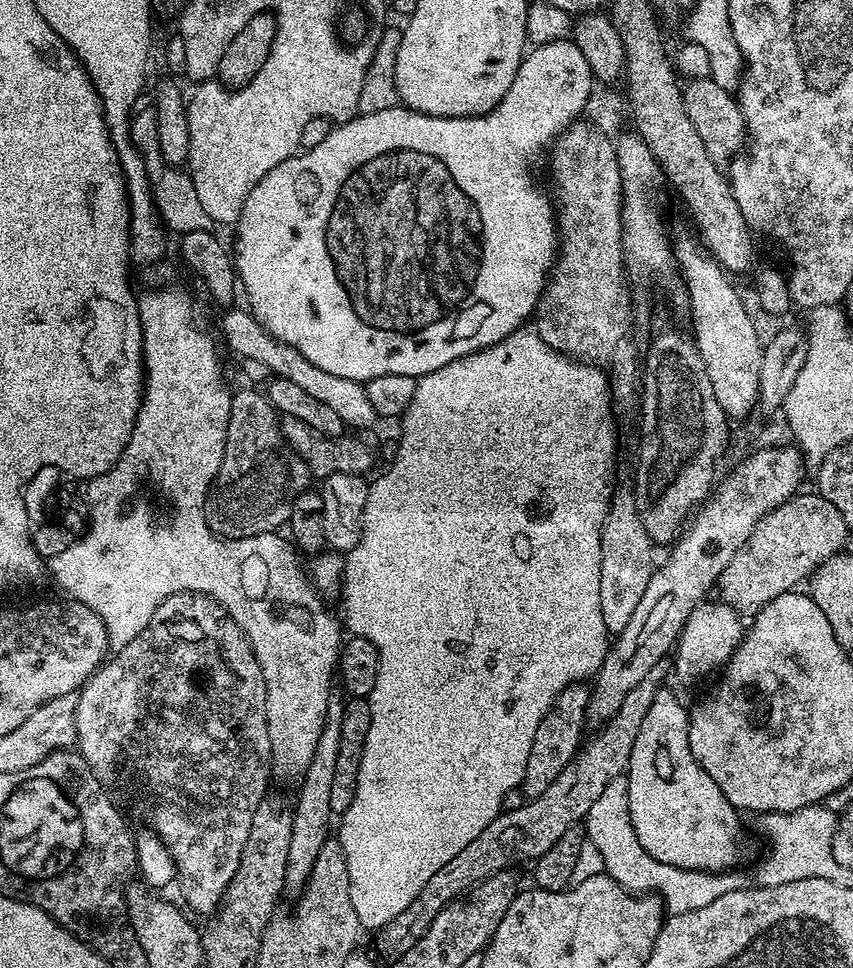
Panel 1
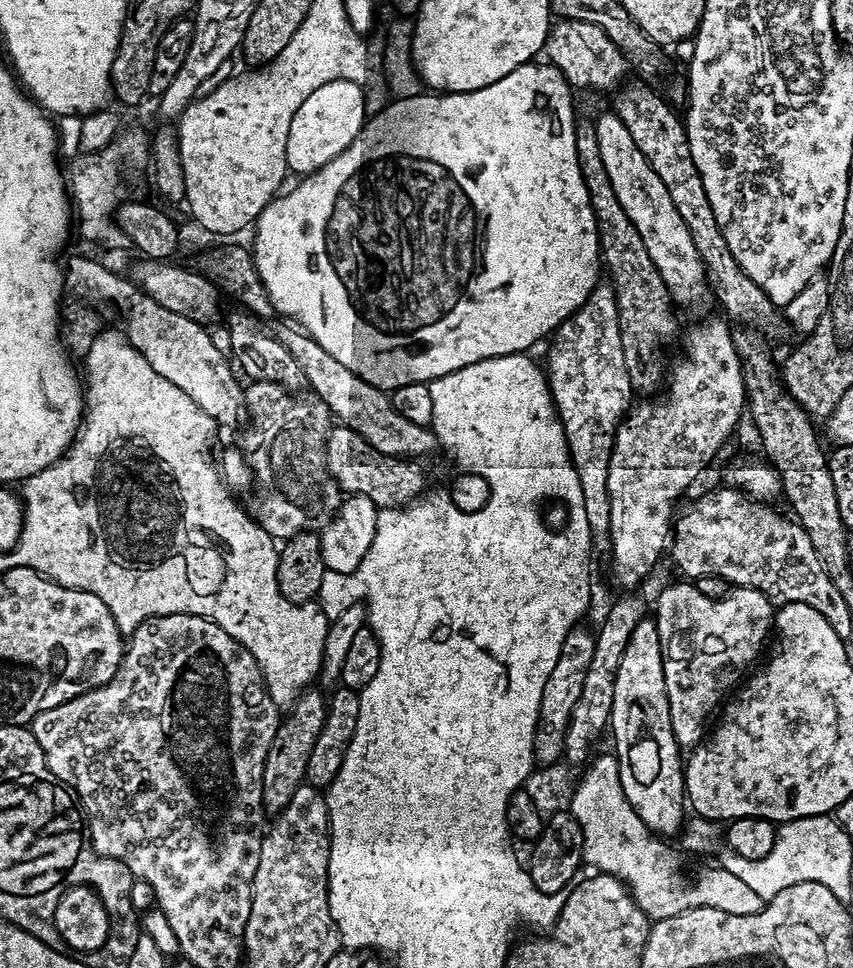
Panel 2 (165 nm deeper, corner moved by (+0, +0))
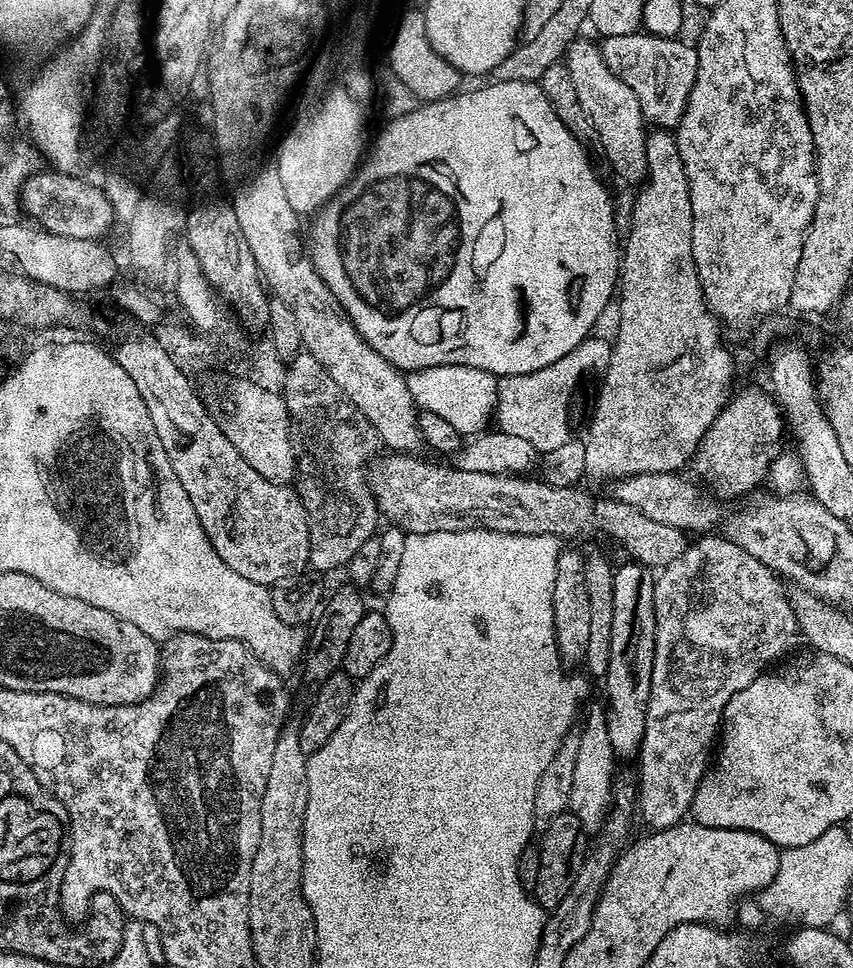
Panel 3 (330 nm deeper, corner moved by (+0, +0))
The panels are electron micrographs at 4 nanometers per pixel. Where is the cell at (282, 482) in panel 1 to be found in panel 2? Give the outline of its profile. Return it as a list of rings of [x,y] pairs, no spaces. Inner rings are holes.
[[[253,380],[244,388],[244,407],[252,425],[241,434],[238,447],[244,453],[244,461],[248,463],[254,481],[252,501],[246,504],[252,519],[280,542],[300,532],[324,529],[338,512],[342,501],[342,489],[326,466],[326,442],[334,427],[332,411],[315,395],[287,392],[274,382],[261,380]]]

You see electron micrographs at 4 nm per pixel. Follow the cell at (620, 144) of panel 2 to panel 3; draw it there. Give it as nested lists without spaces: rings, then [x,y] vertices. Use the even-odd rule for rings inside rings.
[[[577,38],[573,40],[566,53],[566,63],[570,70],[570,78],[574,78],[574,86],[578,86],[578,98],[590,114],[590,119],[598,130],[600,152],[605,156],[633,186],[639,185],[648,175],[646,166],[646,142],[649,129],[644,119],[644,108],[638,102],[638,94],[606,66],[606,58],[602,58],[600,44],[597,41]]]

